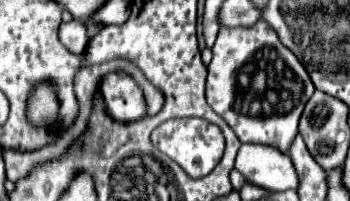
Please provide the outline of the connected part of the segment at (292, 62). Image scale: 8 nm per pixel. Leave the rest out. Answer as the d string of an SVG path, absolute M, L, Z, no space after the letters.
M257 23L251 29L219 29L217 41L213 45L213 59L209 63L207 75L207 103L209 107L225 119L225 123L235 131L241 143L271 145L281 153L289 153L289 147L297 135L297 123L303 113L305 103L315 91L315 85L301 65L301 61L279 41L275 31L269 31L267 23Z

